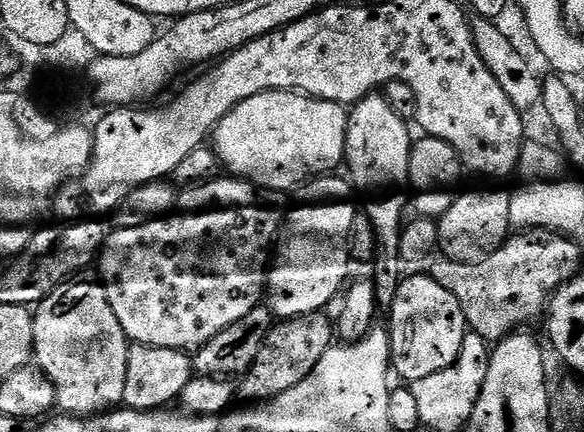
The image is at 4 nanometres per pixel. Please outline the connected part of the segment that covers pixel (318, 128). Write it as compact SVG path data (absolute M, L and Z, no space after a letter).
M266 91L241 101L213 132L220 164L232 176L271 193L298 188L312 177L323 177L345 159L348 112L330 103L294 91Z

